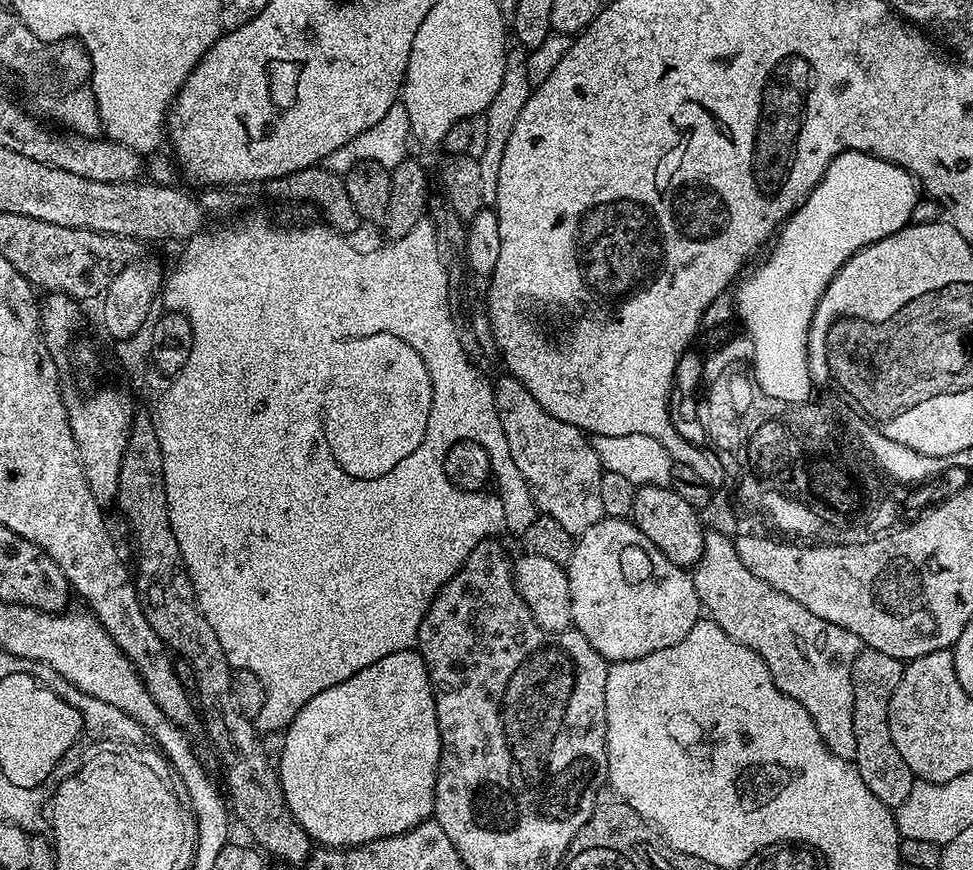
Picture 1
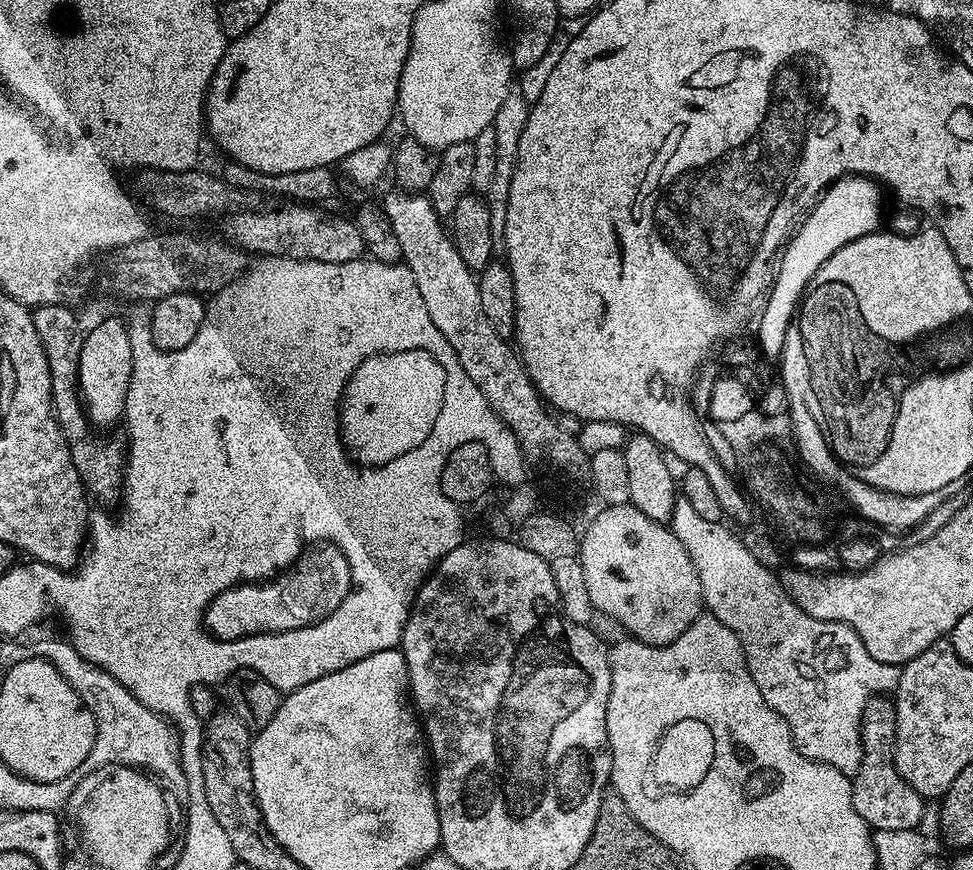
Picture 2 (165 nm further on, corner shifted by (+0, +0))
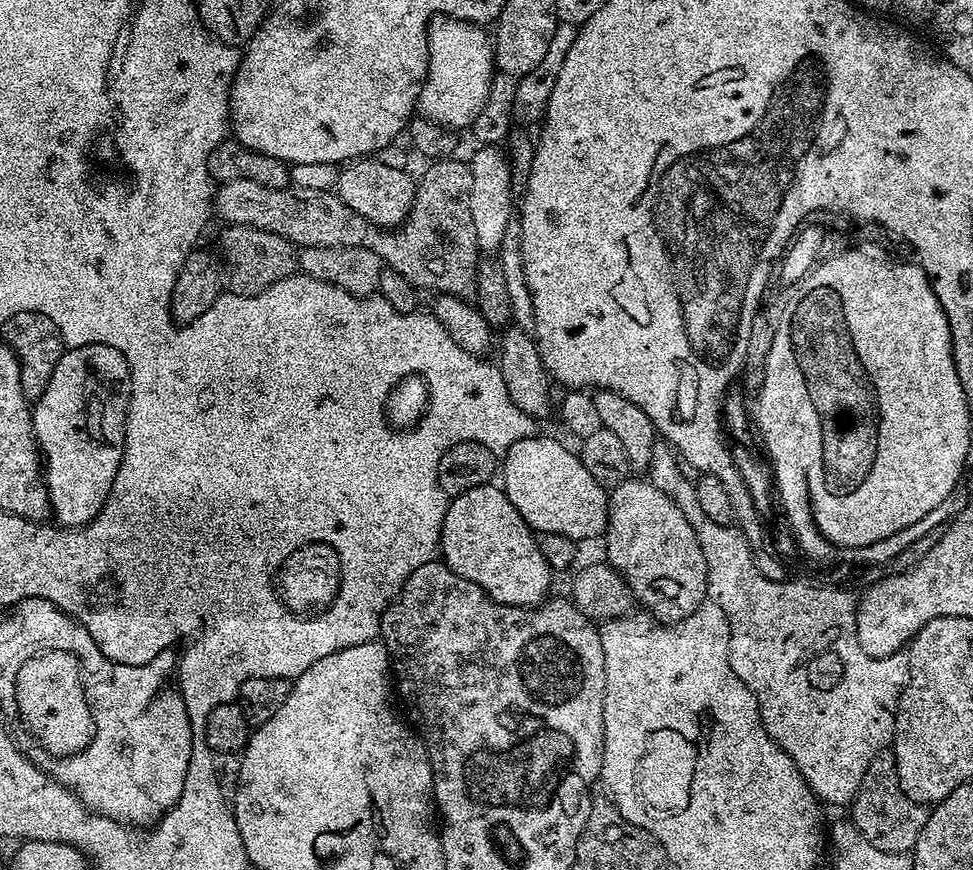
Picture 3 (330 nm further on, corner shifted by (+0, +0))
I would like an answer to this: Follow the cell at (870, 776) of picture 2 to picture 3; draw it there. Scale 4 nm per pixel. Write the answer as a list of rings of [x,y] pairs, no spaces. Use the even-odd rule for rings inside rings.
[[[885,750],[876,755],[870,764],[870,770],[862,778],[862,786],[850,805],[850,819],[858,831],[865,836],[878,850],[887,852],[911,853],[918,842],[918,834],[922,834],[922,826],[926,826],[929,809],[925,805],[914,802],[902,790],[896,758],[891,751]]]

